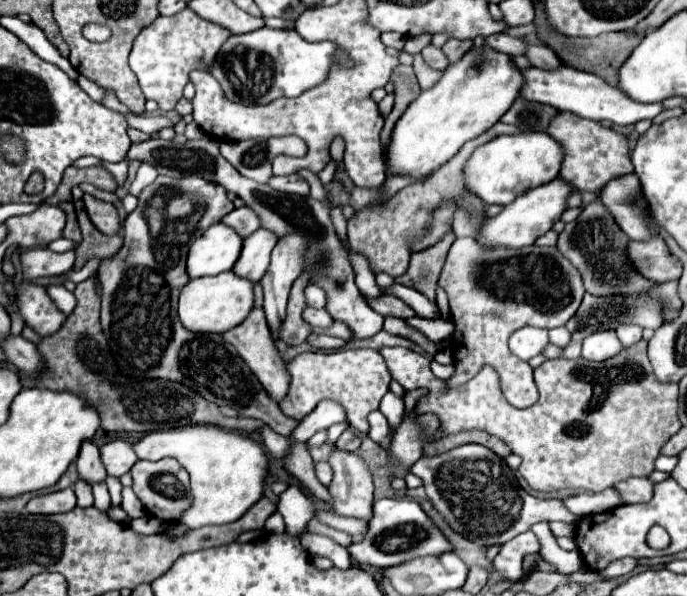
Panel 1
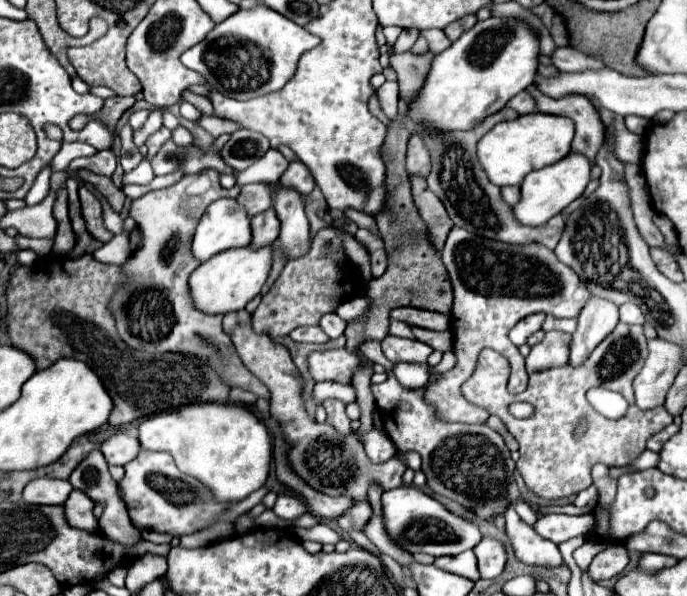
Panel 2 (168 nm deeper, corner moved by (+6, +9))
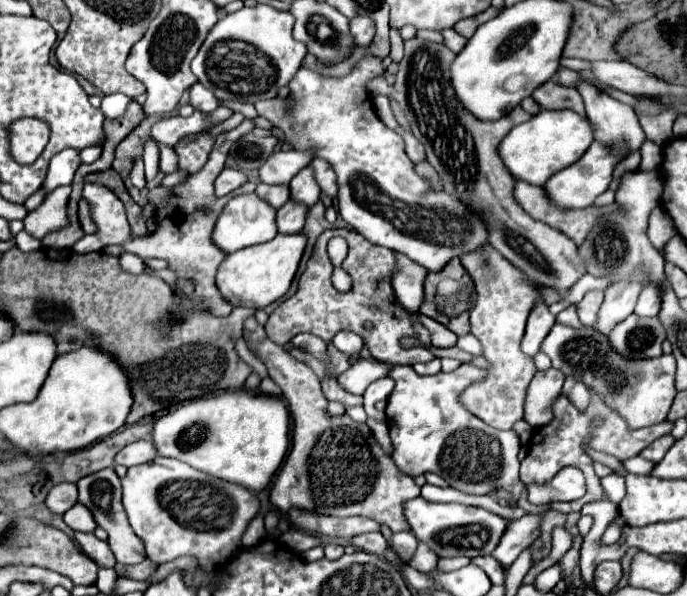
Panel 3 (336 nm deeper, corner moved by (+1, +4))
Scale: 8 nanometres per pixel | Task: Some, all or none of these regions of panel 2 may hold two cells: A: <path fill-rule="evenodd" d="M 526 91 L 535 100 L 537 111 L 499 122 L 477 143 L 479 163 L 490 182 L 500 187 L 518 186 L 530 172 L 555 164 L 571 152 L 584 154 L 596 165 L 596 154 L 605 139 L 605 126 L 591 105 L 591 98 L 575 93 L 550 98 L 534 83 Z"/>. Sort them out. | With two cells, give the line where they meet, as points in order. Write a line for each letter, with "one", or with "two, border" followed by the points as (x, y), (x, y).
A: two, border (536, 111), (565, 115), (573, 122), (574, 133), (570, 144), (571, 151)

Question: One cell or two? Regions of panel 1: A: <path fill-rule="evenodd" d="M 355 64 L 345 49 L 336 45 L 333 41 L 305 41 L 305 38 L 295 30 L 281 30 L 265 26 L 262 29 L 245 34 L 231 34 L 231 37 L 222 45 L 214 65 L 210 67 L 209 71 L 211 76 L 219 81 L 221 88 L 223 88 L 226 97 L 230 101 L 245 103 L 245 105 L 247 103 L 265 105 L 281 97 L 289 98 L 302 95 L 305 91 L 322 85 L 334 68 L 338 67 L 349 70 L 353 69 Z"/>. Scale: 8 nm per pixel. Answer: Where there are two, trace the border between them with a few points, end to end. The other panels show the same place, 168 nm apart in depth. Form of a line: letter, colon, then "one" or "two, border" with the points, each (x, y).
A: one

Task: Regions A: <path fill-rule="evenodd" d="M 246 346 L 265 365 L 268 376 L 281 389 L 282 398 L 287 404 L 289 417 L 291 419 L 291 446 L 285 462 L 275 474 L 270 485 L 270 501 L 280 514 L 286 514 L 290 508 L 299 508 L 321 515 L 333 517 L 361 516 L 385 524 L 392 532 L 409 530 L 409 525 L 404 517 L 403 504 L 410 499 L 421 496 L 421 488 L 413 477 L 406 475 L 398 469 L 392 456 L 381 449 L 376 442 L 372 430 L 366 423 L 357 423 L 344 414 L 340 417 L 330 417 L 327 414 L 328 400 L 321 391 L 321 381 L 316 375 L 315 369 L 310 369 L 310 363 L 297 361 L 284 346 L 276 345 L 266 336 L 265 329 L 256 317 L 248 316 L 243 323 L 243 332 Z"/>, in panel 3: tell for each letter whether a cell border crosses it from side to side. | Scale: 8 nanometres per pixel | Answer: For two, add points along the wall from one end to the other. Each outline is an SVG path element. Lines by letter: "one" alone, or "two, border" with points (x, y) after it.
A: one

